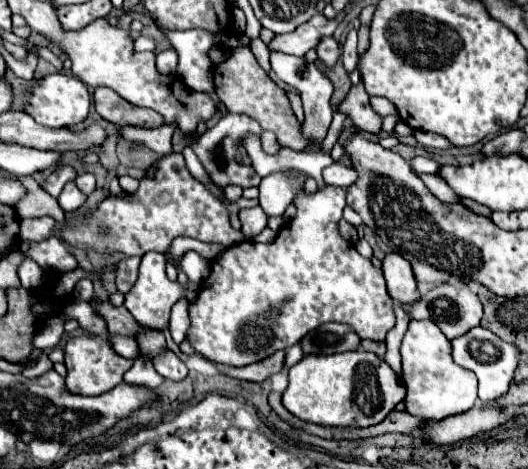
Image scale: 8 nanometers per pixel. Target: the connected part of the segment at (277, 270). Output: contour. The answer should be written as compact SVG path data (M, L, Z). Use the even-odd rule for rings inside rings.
M326 186L324 190L318 190L316 194L306 194L304 188L300 188L292 200L292 204L296 206L296 216L286 222L276 240L270 242L270 244L256 244L256 242L242 242L242 244L236 244L236 246L230 246L226 248L220 256L216 256L212 260L212 272L210 276L204 280L200 292L198 292L198 298L194 302L190 302L188 306L188 316L190 316L190 328L186 332L186 338L188 342L192 344L192 348L196 350L196 354L200 354L202 358L210 360L210 362L218 362L218 364L226 364L226 366L248 366L248 364L254 364L254 362L260 362L268 356L272 356L276 350L282 350L282 348L290 348L294 344L298 344L310 330L314 330L316 326L320 324L326 324L326 322L342 322L342 324L350 324L356 334L360 334L360 338L372 338L372 340L384 340L388 330L392 330L394 326L394 302L392 298L388 296L386 292L386 284L384 284L384 276L382 276L382 268L374 268L374 264L360 256L358 250L354 248L352 242L344 240L338 232L338 222L342 218L342 210L346 206L346 198L344 198L344 190L342 188L334 188L334 186Z

